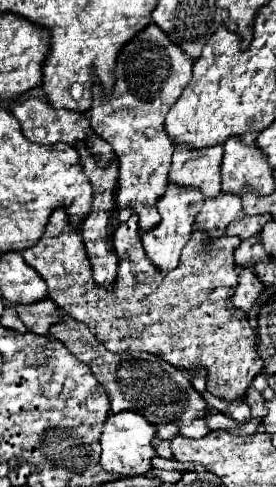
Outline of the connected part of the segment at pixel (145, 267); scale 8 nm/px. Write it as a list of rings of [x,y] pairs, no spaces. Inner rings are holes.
[[[57,208],[45,226],[45,232],[37,244],[23,250],[21,256],[25,262],[39,272],[39,276],[47,282],[47,296],[75,320],[85,322],[91,332],[105,342],[105,346],[113,352],[125,350],[143,350],[161,356],[175,368],[193,368],[201,366],[207,368],[209,374],[209,392],[215,396],[233,400],[243,398],[245,390],[253,380],[253,372],[249,372],[249,322],[245,320],[243,311],[231,304],[231,298],[237,290],[237,274],[239,268],[233,260],[233,250],[241,244],[237,236],[219,236],[217,240],[209,240],[203,232],[195,232],[187,246],[183,248],[181,262],[175,270],[161,272],[147,260],[145,250],[141,246],[141,234],[137,228],[137,218],[129,218],[127,222],[119,224],[115,230],[115,248],[119,256],[119,270],[115,284],[111,288],[101,288],[93,280],[93,270],[85,252],[85,244],[81,238],[81,230],[67,220],[67,210]]]

